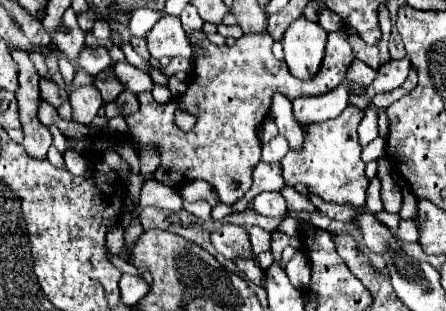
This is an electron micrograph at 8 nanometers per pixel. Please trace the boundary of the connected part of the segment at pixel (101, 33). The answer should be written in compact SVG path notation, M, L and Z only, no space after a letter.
M97 20L95 26L93 26L93 30L91 30L91 34L93 34L97 40L109 40L111 28L109 28L109 24L107 24L105 20Z

